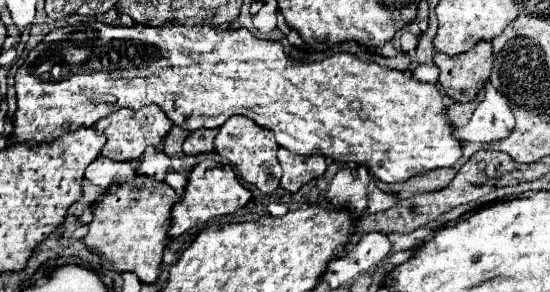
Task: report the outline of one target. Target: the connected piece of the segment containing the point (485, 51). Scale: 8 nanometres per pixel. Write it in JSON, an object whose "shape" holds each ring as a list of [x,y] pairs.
{"shape":[[[476,44],[472,52],[452,60],[444,54],[434,54],[434,64],[440,68],[440,84],[456,102],[472,102],[484,88],[492,72],[492,44]]]}

